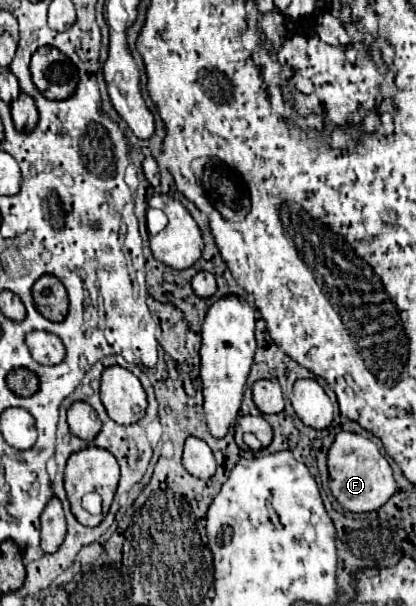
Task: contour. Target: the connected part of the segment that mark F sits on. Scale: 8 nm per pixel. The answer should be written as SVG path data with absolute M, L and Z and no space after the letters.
M340 432L328 452L328 470L330 470L330 490L338 502L350 512L372 512L388 502L396 492L396 480L388 460L380 454L378 446L354 432Z

